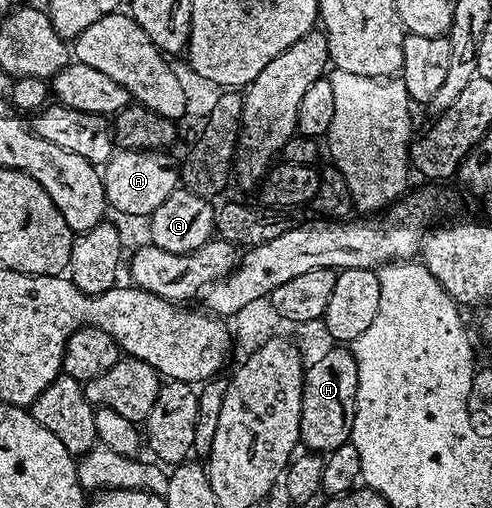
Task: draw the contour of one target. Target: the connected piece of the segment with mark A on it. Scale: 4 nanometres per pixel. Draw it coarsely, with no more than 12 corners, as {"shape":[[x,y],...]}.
{"shape":[[158,149],[116,151],[101,172],[108,207],[151,216],[180,183]]}

